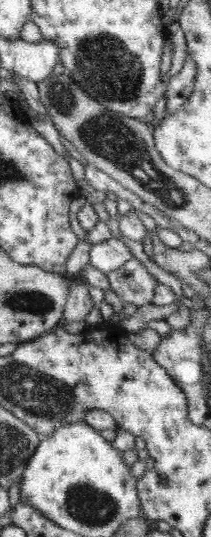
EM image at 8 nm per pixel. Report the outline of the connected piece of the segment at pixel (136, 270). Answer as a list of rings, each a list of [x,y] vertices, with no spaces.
[[[134,255],[120,265],[120,268],[108,273],[107,278],[111,290],[121,299],[121,302],[130,304],[134,308],[152,304],[156,287],[160,284]]]

